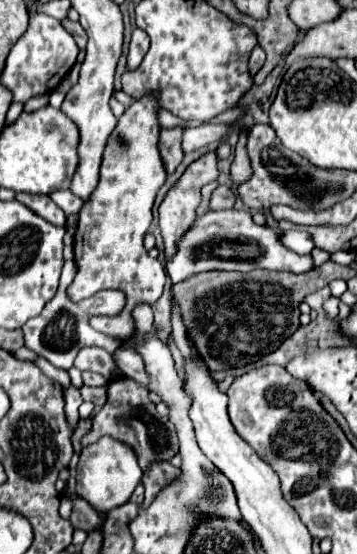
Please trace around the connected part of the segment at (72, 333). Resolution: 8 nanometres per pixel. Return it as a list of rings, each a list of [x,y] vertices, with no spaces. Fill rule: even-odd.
[[[66,261],[64,269],[62,269],[62,279],[60,279],[60,287],[58,287],[58,293],[46,303],[44,311],[36,317],[36,319],[28,319],[28,323],[24,323],[22,331],[24,331],[24,339],[26,339],[26,347],[36,351],[40,357],[48,359],[54,367],[60,367],[60,369],[70,369],[78,351],[82,347],[88,347],[88,345],[98,345],[98,347],[104,347],[106,351],[116,351],[120,347],[120,341],[100,333],[100,331],[94,331],[88,323],[88,319],[94,315],[94,311],[90,307],[100,307],[100,315],[118,315],[122,309],[124,309],[124,301],[126,301],[126,295],[122,291],[102,291],[90,299],[84,299],[84,301],[78,301],[74,303],[68,295],[66,295],[66,289],[68,285],[72,283],[72,275],[76,273],[76,265],[74,261]]]

